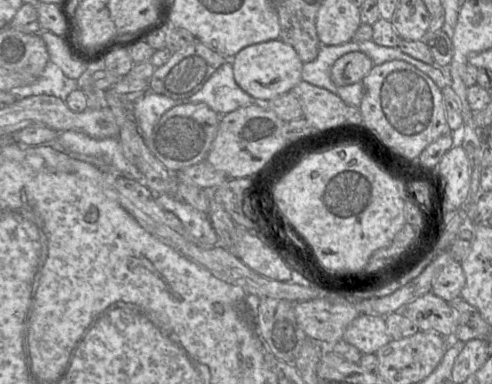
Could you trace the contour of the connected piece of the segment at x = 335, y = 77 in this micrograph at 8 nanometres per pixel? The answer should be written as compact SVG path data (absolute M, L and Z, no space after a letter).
M348 52L335 61L330 77L337 86L351 85L361 81L373 66L371 58L364 52Z

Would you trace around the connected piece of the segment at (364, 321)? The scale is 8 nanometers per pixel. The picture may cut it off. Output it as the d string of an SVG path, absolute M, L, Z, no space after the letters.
M360 314L346 328L343 339L357 347L363 354L375 353L390 342L385 316Z

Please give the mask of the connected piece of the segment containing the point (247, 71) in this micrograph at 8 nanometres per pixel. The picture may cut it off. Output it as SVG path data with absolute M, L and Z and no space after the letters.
M278 38L244 47L232 58L232 64L239 87L257 102L268 102L290 92L302 80L304 63L293 46Z

